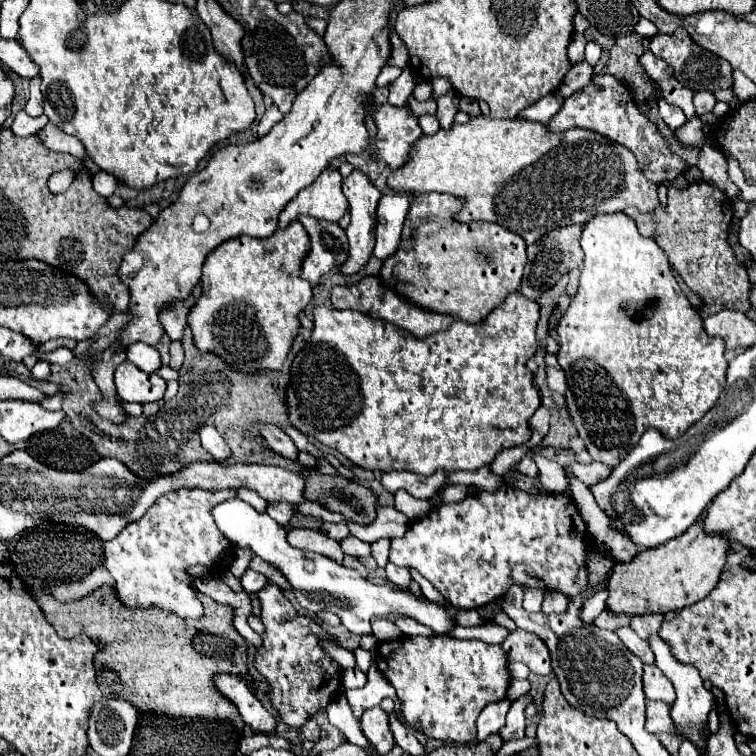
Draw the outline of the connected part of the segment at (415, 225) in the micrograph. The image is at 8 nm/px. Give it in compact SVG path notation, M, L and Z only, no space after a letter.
M425 193L415 197L403 225L401 245L391 257L383 261L379 277L389 289L405 297L415 307L429 309L433 313L449 313L467 323L481 323L497 305L505 301L509 293L515 293L519 289L523 267L527 261L525 241L497 223L457 223L453 221L453 215L459 209L461 201L453 195Z

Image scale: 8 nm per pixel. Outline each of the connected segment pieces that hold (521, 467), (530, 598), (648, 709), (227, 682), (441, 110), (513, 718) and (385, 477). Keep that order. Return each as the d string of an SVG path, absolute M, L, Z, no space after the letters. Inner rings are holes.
M525 455L525 457L523 457L515 467L517 467L519 473L523 473L523 475L527 475L527 477L537 477L537 473L539 473L535 461L533 461L529 455Z
M527 589L523 598L523 608L528 613L537 613L541 611L545 591L541 589Z
M647 701L647 705L645 705L645 729L653 735L669 733L673 737L685 739L681 735L675 735L673 721L669 717L669 705L665 705L661 701Z
M231 673L217 675L215 687L225 699L229 699L237 707L245 725L249 725L255 731L261 731L265 735L273 735L273 729L277 723L275 717L259 703L259 699L253 695L251 687L247 685L247 681L243 677L237 677Z
M451 91L451 93L447 93L447 95L437 99L437 113L435 113L435 117L439 119L439 125L443 129L451 129L453 127L453 119L455 119L457 107L459 107L459 95L455 91Z
M523 695L523 697L519 697L517 701L511 703L507 713L507 721L505 721L505 725L503 725L501 733L499 733L503 741L523 739L525 737L525 715L523 715L523 709L527 707L527 703L531 703L529 695Z
M389 471L381 475L381 483L391 493L395 493L397 489L405 489L417 499L431 499L435 491L445 483L445 471L435 471L431 477L411 471Z

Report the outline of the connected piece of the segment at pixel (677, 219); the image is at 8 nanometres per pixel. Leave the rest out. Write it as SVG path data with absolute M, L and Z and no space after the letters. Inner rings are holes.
M695 181L685 189L677 189L677 187L669 187L669 203L667 207L659 207L655 213L639 213L635 207L629 207L625 211L629 217L635 219L637 229L641 235L645 237L653 237L661 249L667 253L671 267L681 275L681 279L685 281L685 285L697 293L703 299L703 307L699 309L701 317L707 317L711 313L723 311L723 309L735 309L735 311L749 311L749 275L745 271L745 267L737 261L731 245L729 245L729 225L733 219L733 207L731 207L731 199L719 191L715 185L707 183L707 181Z

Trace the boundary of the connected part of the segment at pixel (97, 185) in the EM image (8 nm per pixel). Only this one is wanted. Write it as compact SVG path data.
M105 171L95 173L95 175L91 177L91 181L93 181L93 189L95 189L101 197L113 195L113 191L121 185L117 179L113 179L113 175L109 175L109 173L105 173Z

